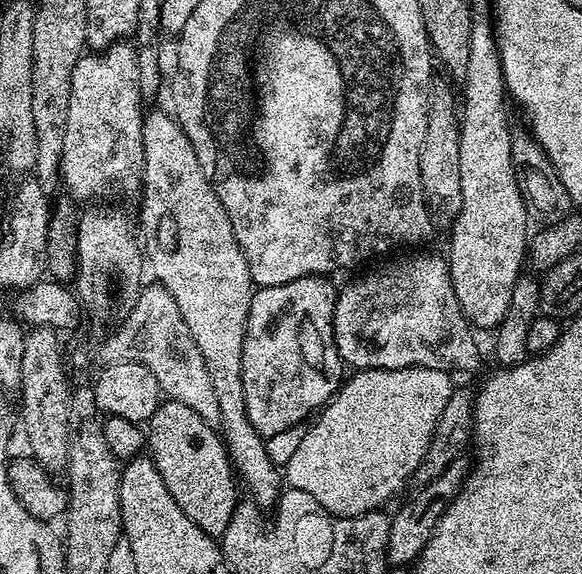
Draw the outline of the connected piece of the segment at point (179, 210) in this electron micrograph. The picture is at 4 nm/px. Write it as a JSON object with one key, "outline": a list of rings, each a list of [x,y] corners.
{"outline":[[[155,110],[152,114],[150,111],[143,116],[143,203],[139,206],[138,225],[141,227],[145,258],[149,263],[150,273],[152,270],[159,277],[156,278],[158,285],[169,291],[173,300],[177,300],[177,308],[181,308],[181,316],[185,324],[189,324],[189,332],[193,332],[197,348],[201,348],[209,380],[213,380],[213,392],[217,392],[217,408],[221,408],[221,437],[227,445],[227,455],[231,457],[232,467],[242,485],[243,482],[247,485],[247,490],[251,493],[248,494],[250,501],[267,512],[278,503],[281,470],[273,464],[273,460],[269,460],[266,441],[257,432],[257,428],[249,424],[249,416],[245,412],[241,356],[253,293],[249,264],[245,260],[245,252],[241,252],[237,244],[237,236],[233,236],[233,224],[229,224],[229,216],[221,200],[217,200],[217,192],[213,192],[205,172],[201,172],[201,160],[197,160],[197,152],[193,152],[189,136],[185,136],[179,123],[164,110]]]}

